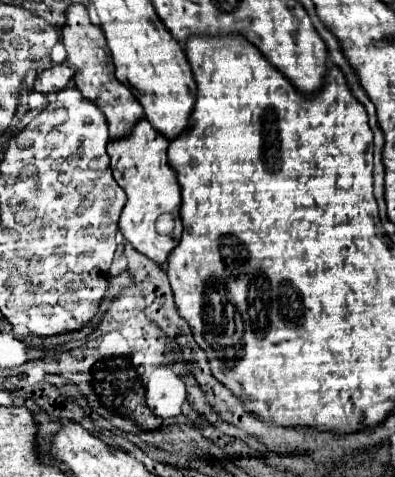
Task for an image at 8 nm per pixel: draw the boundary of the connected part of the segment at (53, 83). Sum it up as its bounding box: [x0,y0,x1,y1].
[35,65,73,93]

